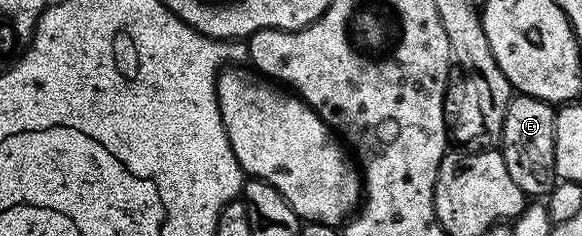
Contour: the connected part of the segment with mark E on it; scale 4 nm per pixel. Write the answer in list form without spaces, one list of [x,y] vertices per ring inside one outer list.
[[[517,93],[506,108],[506,120],[498,136],[498,146],[506,160],[510,177],[518,188],[522,188],[525,196],[547,196],[557,184],[554,168],[555,119],[553,103],[543,102],[529,94]]]

